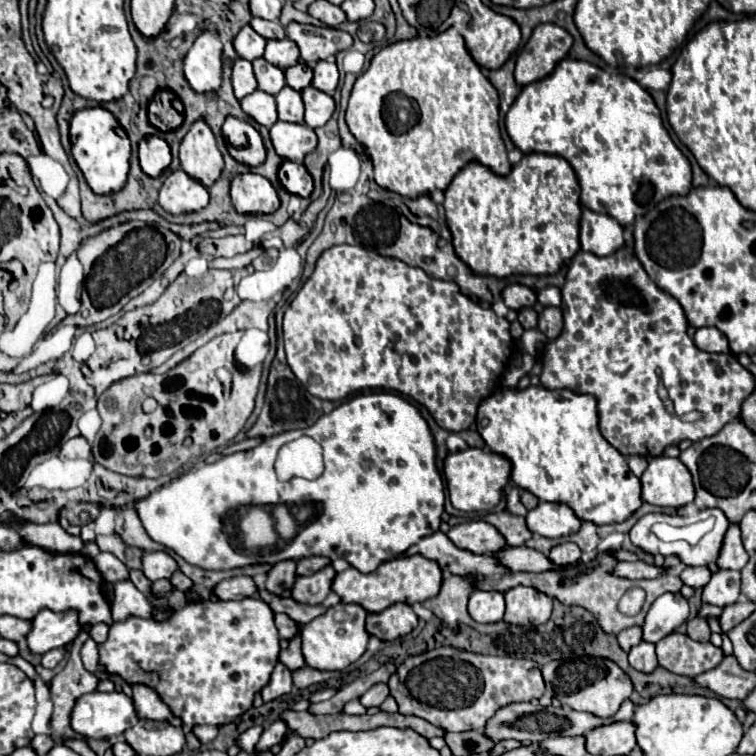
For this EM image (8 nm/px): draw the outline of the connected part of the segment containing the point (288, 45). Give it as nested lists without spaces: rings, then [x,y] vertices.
[[[270,39],[266,43],[264,59],[280,69],[288,69],[300,61],[298,45],[290,39]]]

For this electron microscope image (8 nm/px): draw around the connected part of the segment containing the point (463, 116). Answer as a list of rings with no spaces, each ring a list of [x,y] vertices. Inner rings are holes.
[[[452,27],[436,37],[414,37],[380,49],[372,57],[370,67],[356,79],[352,87],[346,109],[346,123],[350,133],[364,145],[374,165],[374,181],[382,189],[416,199],[420,195],[430,195],[436,189],[444,191],[452,177],[472,161],[488,167],[496,175],[510,173],[512,165],[506,157],[506,147],[498,127],[498,103],[498,91],[482,75],[480,67],[466,51],[462,35]]]

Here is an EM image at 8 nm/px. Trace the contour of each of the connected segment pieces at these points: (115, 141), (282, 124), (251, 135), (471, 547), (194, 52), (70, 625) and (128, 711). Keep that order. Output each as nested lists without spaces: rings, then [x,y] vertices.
[[[86,107],[76,111],[70,121],[70,141],[72,155],[94,193],[108,195],[124,187],[126,175],[130,171],[130,141],[126,131],[110,111],[102,107]]]
[[[276,121],[270,127],[270,137],[276,153],[282,159],[302,163],[308,153],[316,149],[316,133],[314,129],[300,125],[300,123],[286,123],[286,121]]]
[[[226,117],[222,125],[222,135],[228,145],[228,153],[238,161],[248,167],[256,167],[264,163],[266,159],[266,149],[262,143],[260,133],[242,119],[236,117]]]
[[[486,521],[460,523],[448,531],[448,539],[458,549],[468,549],[472,553],[498,553],[506,547],[502,533]]]
[[[202,33],[184,59],[184,75],[198,93],[216,91],[222,83],[222,43],[216,33]]]
[[[44,609],[32,621],[32,629],[28,631],[26,645],[30,653],[44,655],[50,649],[70,645],[78,633],[80,633],[80,623],[74,611],[54,613],[50,609]]]
[[[92,691],[76,699],[70,727],[86,739],[110,739],[138,723],[134,703],[124,693]]]

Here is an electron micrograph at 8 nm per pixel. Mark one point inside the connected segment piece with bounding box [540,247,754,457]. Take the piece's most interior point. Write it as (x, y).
(620, 330)

